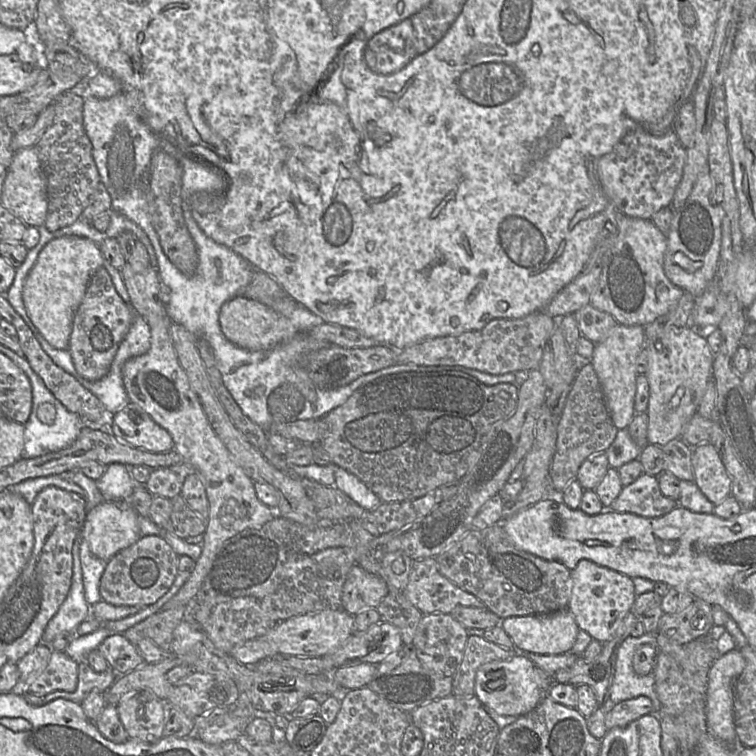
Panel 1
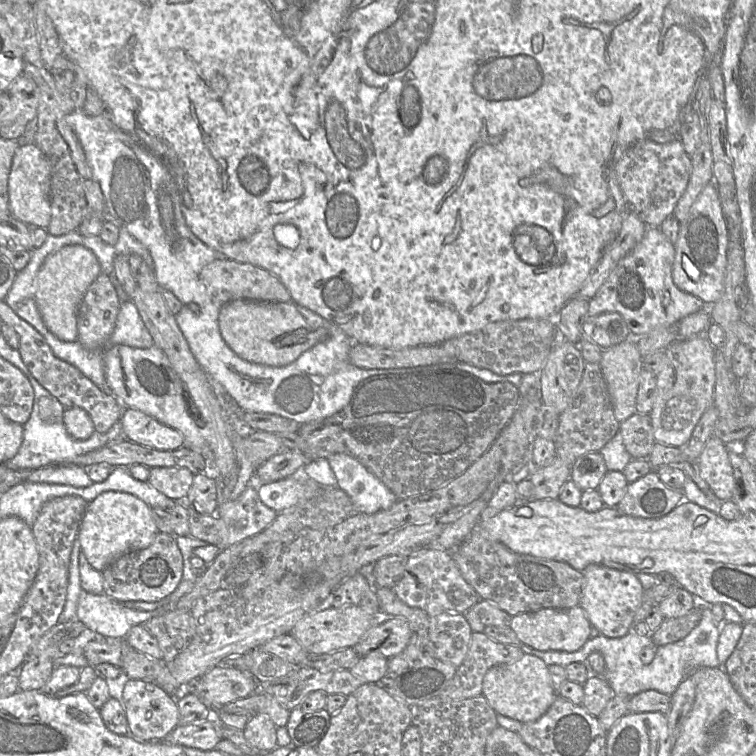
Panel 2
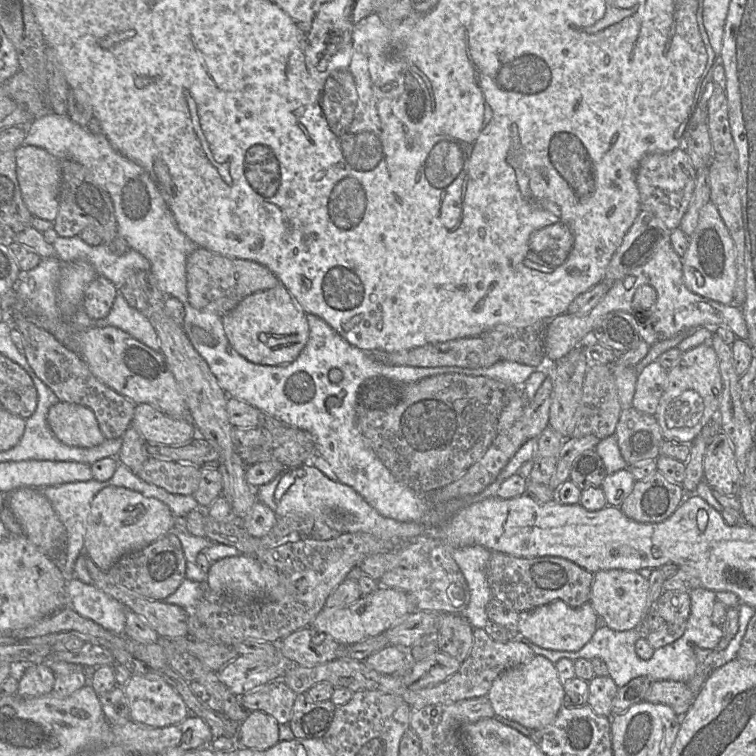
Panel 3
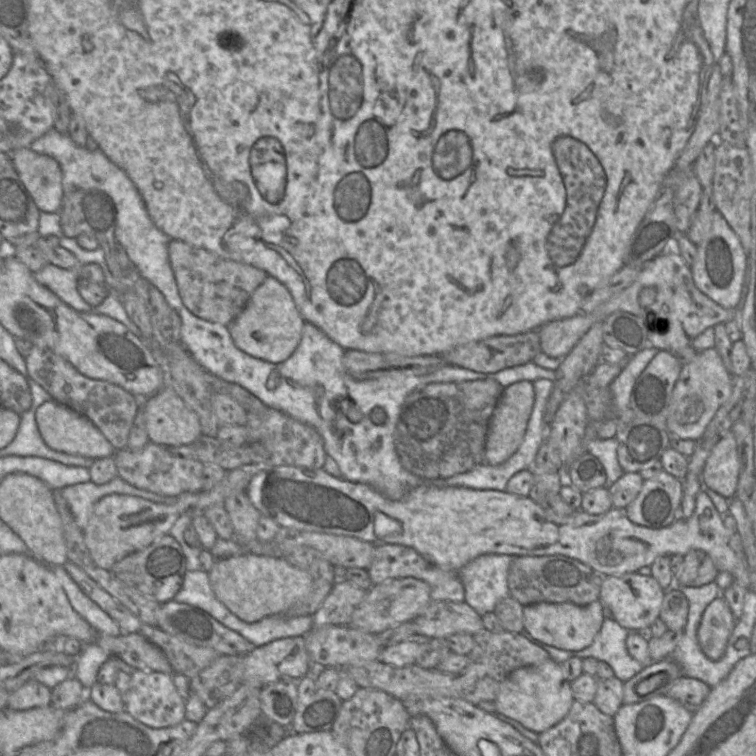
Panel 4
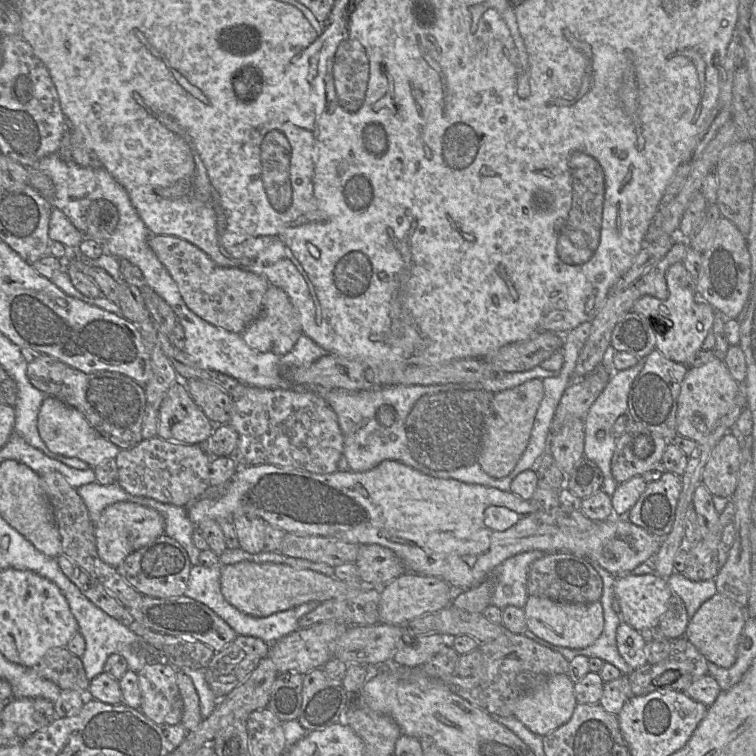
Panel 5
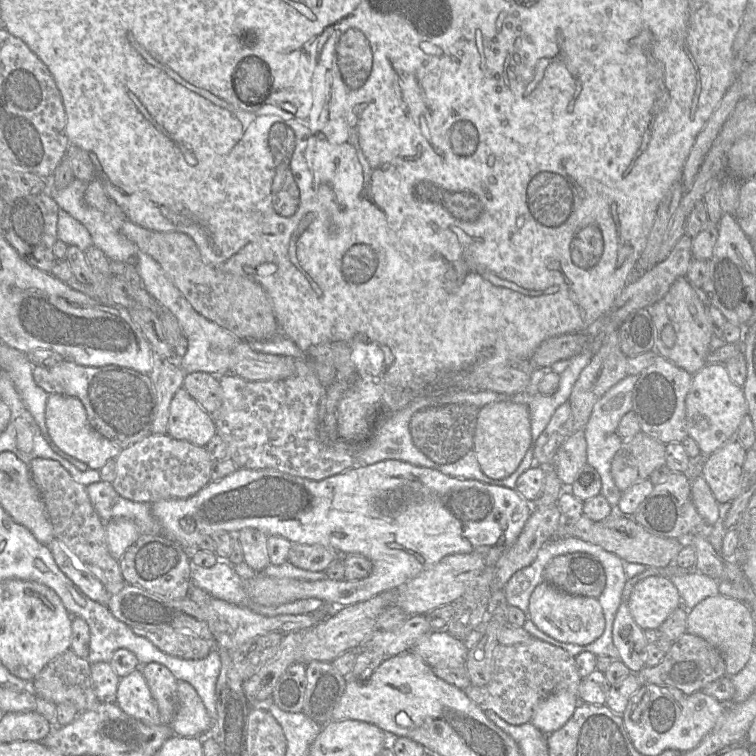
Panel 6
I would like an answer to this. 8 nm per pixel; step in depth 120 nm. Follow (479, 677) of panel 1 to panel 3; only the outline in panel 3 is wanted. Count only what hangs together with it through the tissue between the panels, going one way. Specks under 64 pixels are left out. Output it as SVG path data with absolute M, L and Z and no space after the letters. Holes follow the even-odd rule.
M535 655L529 662L501 673L493 681L487 696L496 715L518 722L532 731L551 724L566 698L555 664L542 655Z

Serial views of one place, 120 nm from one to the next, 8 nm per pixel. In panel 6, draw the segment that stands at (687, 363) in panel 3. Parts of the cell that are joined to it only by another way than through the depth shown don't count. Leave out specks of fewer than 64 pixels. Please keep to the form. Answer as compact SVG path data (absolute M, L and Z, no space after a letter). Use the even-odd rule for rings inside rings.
M706 364L692 375L685 399L687 433L705 456L712 454L731 439L736 439L738 427L748 413L743 388L735 384L725 364Z

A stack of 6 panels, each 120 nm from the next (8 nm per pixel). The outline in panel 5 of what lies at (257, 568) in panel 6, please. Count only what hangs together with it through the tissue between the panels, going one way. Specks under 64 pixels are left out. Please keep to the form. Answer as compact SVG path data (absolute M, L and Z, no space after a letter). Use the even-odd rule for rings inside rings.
M254 515L232 517L240 548L250 554L265 550L265 530L267 522Z

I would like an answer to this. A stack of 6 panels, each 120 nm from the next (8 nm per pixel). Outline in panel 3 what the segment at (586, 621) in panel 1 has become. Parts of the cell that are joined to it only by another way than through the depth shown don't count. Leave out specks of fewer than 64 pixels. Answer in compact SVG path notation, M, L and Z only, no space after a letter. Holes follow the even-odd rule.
M621 569L601 570L594 573L589 603L601 623L616 631L634 629L640 621L645 619L646 614L653 607L648 579L637 571Z

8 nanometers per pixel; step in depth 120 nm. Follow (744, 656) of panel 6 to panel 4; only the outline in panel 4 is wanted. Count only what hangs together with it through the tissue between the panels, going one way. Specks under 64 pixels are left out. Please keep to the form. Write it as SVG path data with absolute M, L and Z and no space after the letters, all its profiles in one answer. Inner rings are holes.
M718 596L706 607L697 631L699 645L706 657L713 661L722 658L736 623L723 596Z

